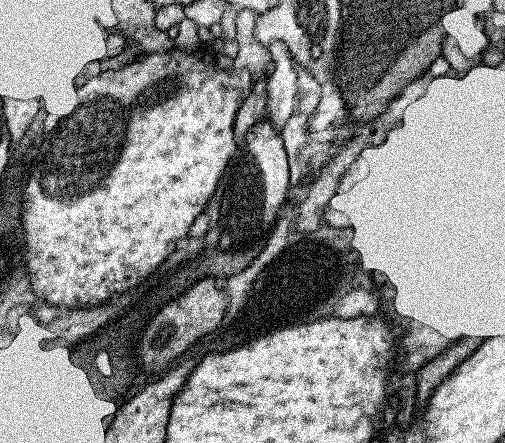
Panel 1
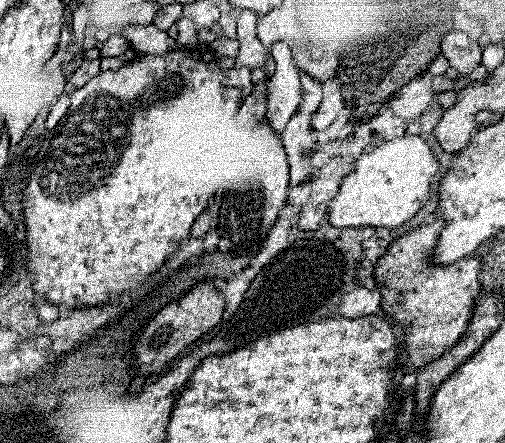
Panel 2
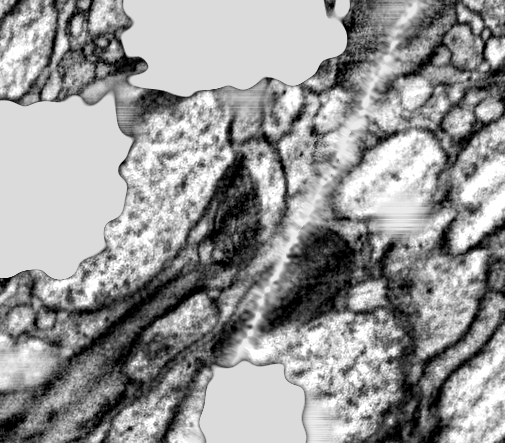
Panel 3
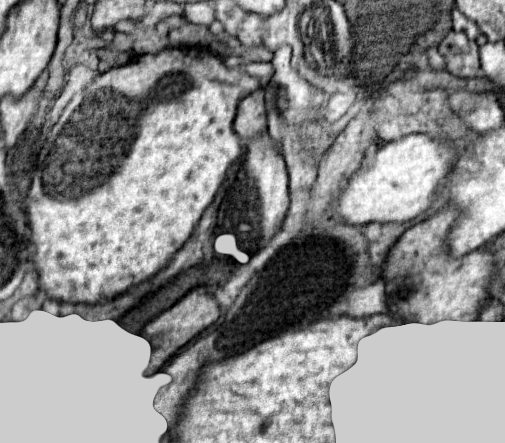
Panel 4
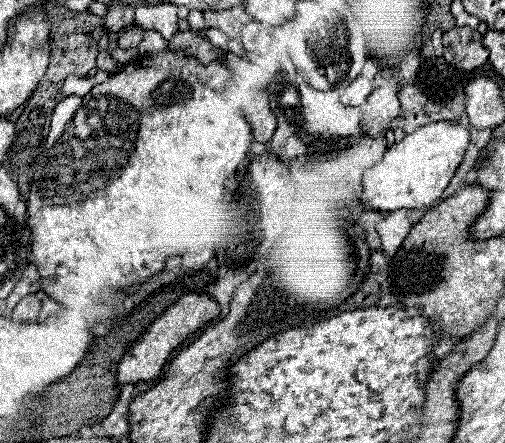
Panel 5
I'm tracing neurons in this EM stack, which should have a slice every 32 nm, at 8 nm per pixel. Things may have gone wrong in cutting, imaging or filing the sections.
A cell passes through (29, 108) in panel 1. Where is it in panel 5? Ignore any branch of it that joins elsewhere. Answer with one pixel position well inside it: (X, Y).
(0, 133)

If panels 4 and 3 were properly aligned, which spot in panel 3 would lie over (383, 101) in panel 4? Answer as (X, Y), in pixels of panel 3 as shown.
(384, 93)

